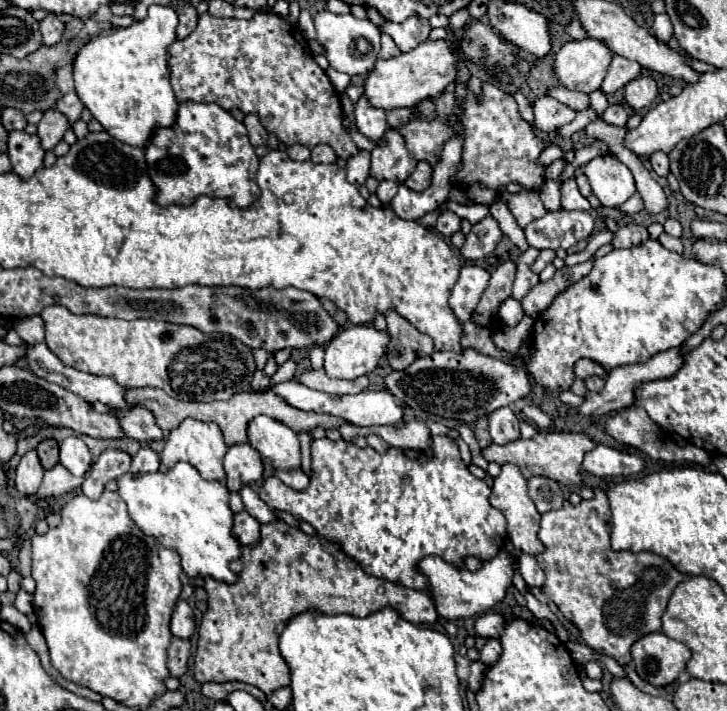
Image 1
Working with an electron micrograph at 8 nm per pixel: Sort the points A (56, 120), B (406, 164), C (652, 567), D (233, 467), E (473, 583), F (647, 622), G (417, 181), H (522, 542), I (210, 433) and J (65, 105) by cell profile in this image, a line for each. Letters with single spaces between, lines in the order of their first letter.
A
B
C F
D
E
G
H
I
J

